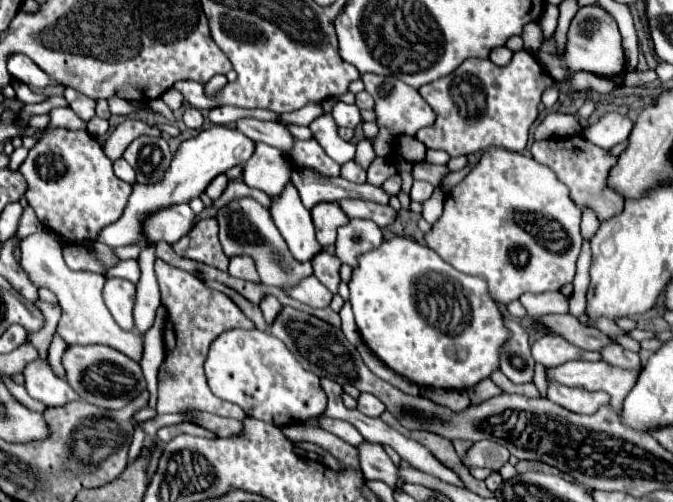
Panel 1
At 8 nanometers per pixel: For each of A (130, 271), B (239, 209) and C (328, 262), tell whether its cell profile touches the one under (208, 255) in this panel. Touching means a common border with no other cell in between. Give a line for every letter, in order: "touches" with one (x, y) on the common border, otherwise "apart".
A: apart
B: touches (219, 240)
C: apart

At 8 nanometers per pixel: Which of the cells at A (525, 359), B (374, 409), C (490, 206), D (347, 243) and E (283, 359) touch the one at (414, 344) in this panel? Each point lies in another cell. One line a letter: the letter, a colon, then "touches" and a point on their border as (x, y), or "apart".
A: touches (507, 342)
B: apart
C: touches (464, 273)
D: touches (367, 252)
E: apart

